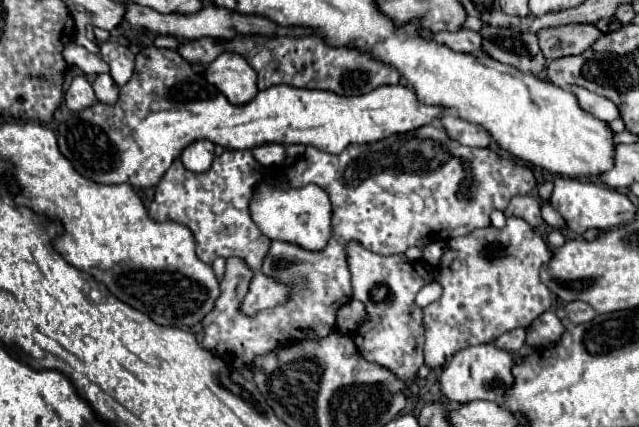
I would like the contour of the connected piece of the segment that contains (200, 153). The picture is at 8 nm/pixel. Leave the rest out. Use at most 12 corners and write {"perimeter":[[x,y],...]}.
{"perimeter":[[197,140],[181,154],[187,170],[207,172],[215,144]]}

